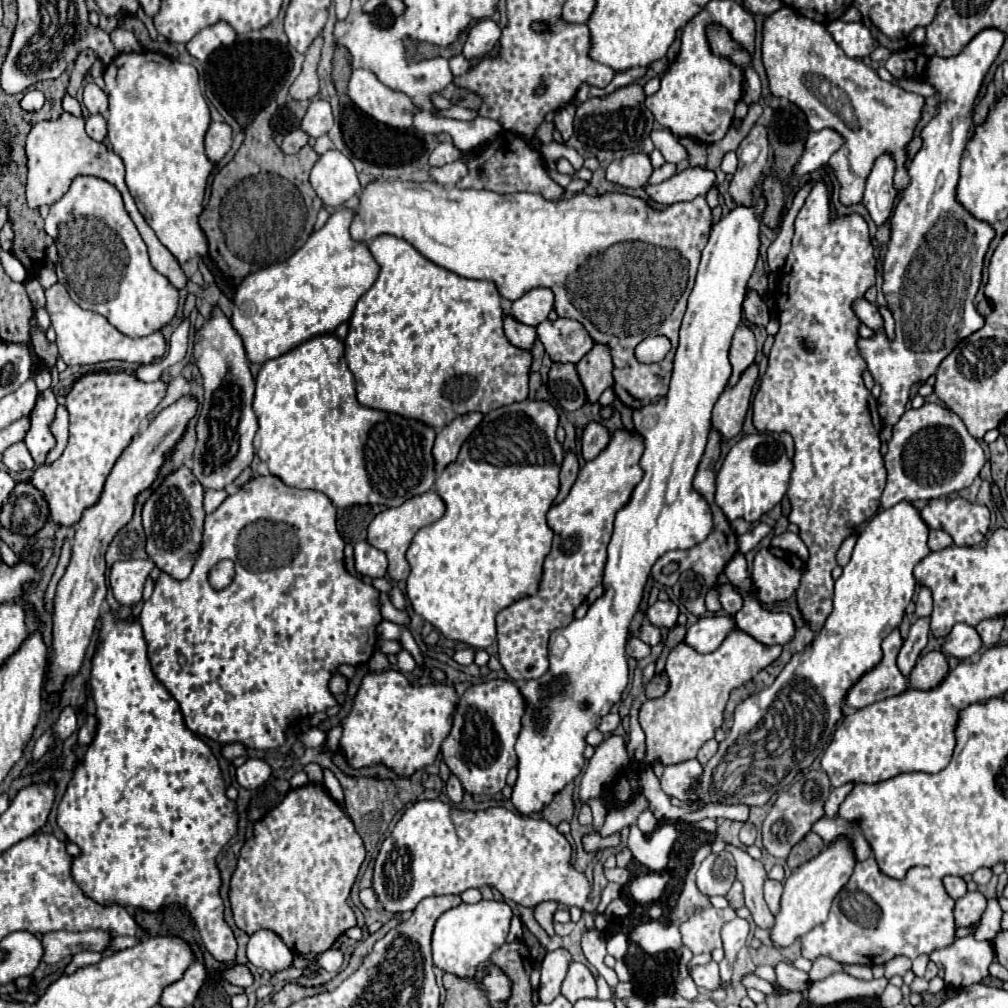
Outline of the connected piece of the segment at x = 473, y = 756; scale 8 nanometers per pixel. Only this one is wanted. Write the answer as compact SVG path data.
M490 680L490 682L474 684L460 696L456 712L454 712L452 732L448 734L448 738L442 744L442 758L444 758L446 766L452 770L452 774L462 782L462 786L468 794L492 796L504 788L510 768L514 768L518 762L514 744L522 730L524 710L526 710L526 700L524 700L520 688L516 686L516 682L512 682L512 680Z

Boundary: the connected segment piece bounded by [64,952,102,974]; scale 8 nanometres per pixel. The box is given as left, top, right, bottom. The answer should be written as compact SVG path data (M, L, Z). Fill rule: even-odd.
M80 952L80 954L76 954L76 956L72 958L72 962L64 968L64 974L68 974L68 970L74 972L74 970L78 970L78 968L84 968L84 966L90 966L90 964L98 964L100 960L102 960L102 954L98 954L98 952Z

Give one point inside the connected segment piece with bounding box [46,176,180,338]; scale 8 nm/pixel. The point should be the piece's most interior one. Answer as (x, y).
(104, 263)

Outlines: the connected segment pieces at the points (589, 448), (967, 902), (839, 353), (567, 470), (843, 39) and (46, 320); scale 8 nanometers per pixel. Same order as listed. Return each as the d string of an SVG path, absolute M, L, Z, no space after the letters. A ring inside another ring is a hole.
M588 422L582 434L582 456L584 460L596 458L608 444L610 432L602 422Z
M968 892L966 896L956 900L954 918L958 926L970 926L972 922L978 922L986 910L986 896L976 892Z
M820 178L796 216L792 250L780 270L780 284L776 288L780 330L768 356L768 370L760 380L760 388L752 402L752 422L758 432L788 432L794 438L794 470L786 492L792 506L788 520L800 528L798 534L810 552L796 600L802 620L808 622L812 632L820 632L832 612L832 570L836 568L836 552L848 536L858 532L862 522L878 512L880 494L886 484L886 470L882 468L880 454L882 420L878 414L878 402L862 380L866 362L858 350L860 318L852 308L874 282L876 258L866 220L858 212L832 218L830 190L826 180Z
M566 452L566 456L564 456L564 464L562 464L562 470L560 470L560 494L556 496L554 504L560 504L560 502L568 496L572 484L576 482L578 470L580 470L580 466L578 466L578 458L576 458L572 452Z
M836 20L828 24L828 32L850 58L866 58L874 50L874 38L864 24L848 24Z
M38 308L38 310L34 310L34 318L36 318L36 330L38 330L38 332L42 332L42 334L46 334L46 332L48 332L48 328L52 326L50 316L48 316L46 308Z

